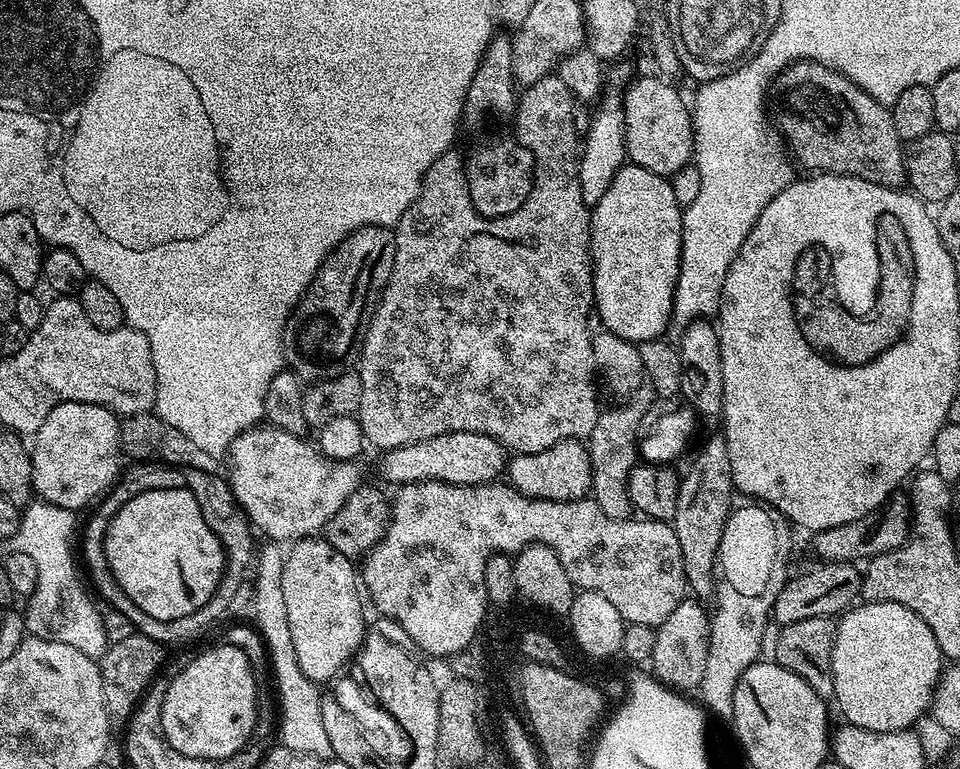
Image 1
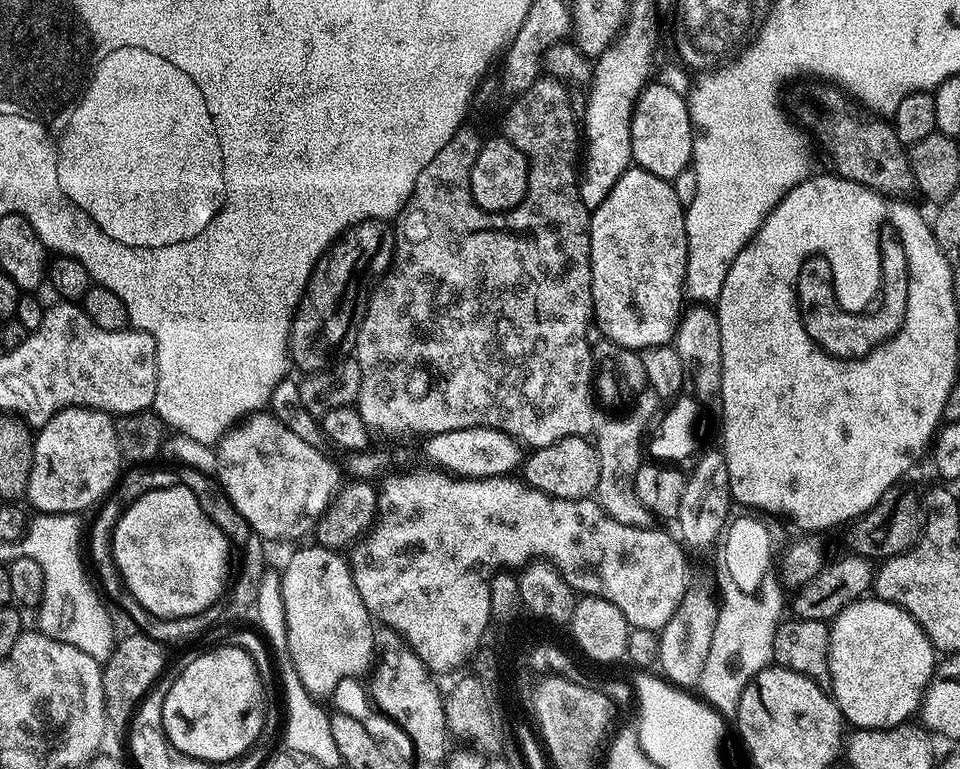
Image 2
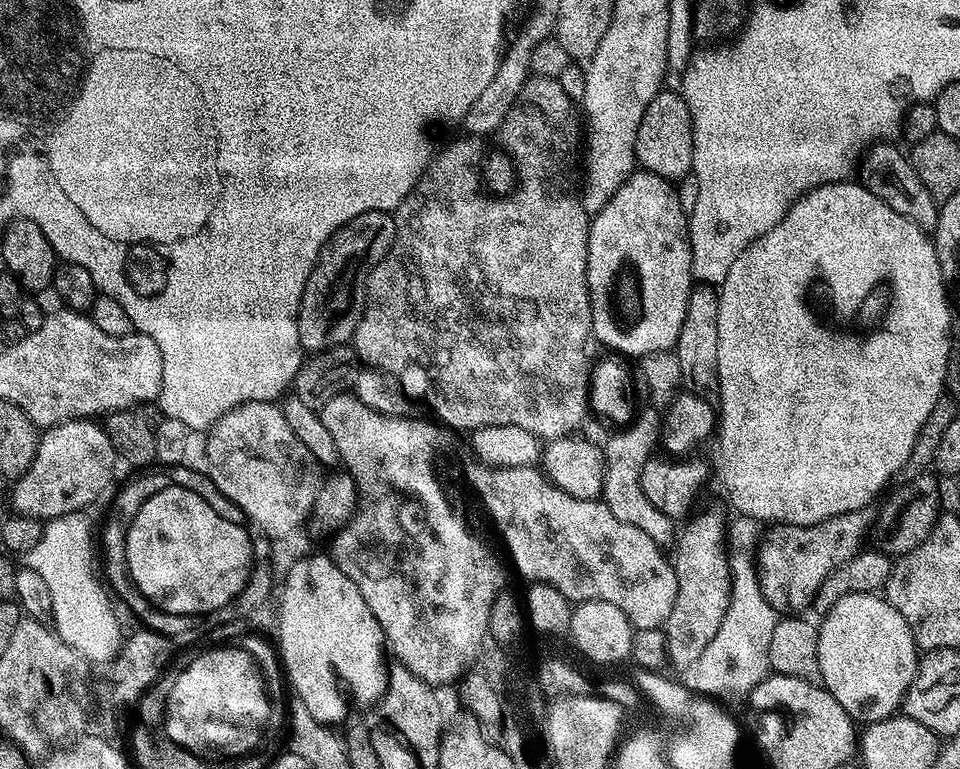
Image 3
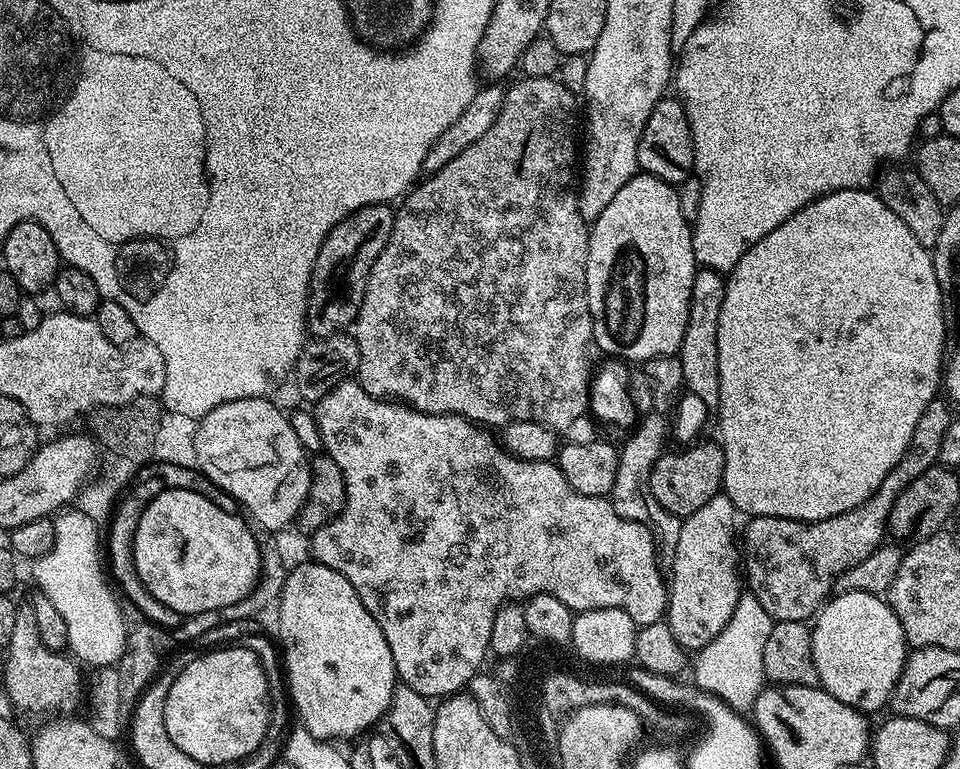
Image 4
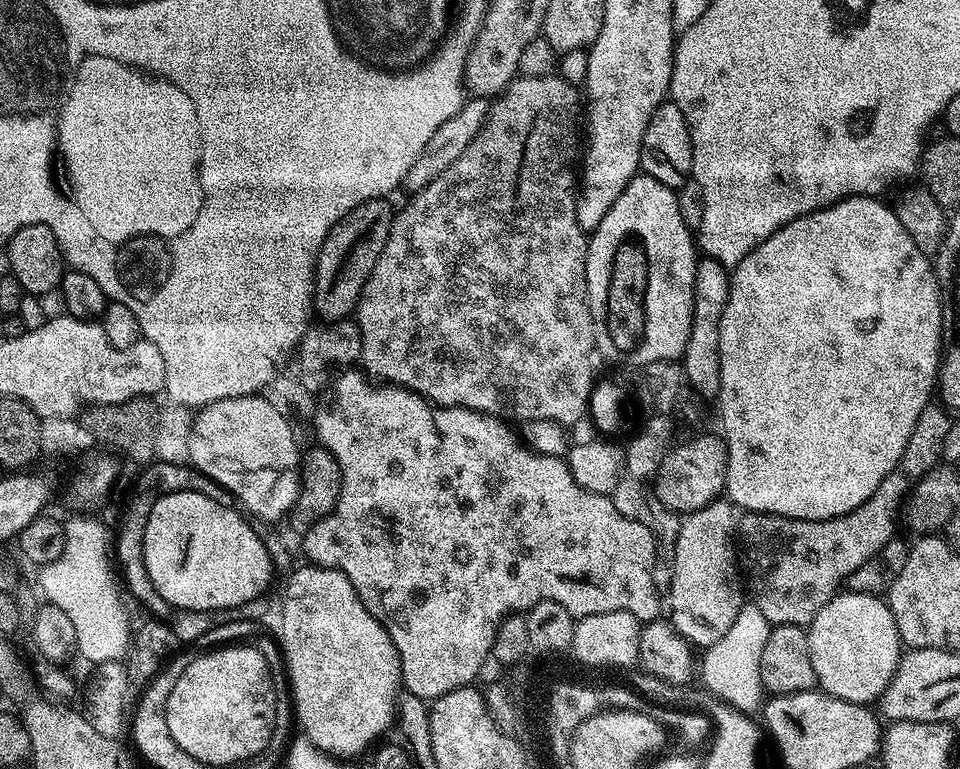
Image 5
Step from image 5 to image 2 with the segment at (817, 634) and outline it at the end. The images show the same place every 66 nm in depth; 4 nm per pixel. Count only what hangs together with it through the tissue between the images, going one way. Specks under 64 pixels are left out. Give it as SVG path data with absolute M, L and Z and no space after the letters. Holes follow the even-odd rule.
M861 598L831 621L830 695L853 729L893 728L917 715L938 663L937 649L906 610L879 598Z

